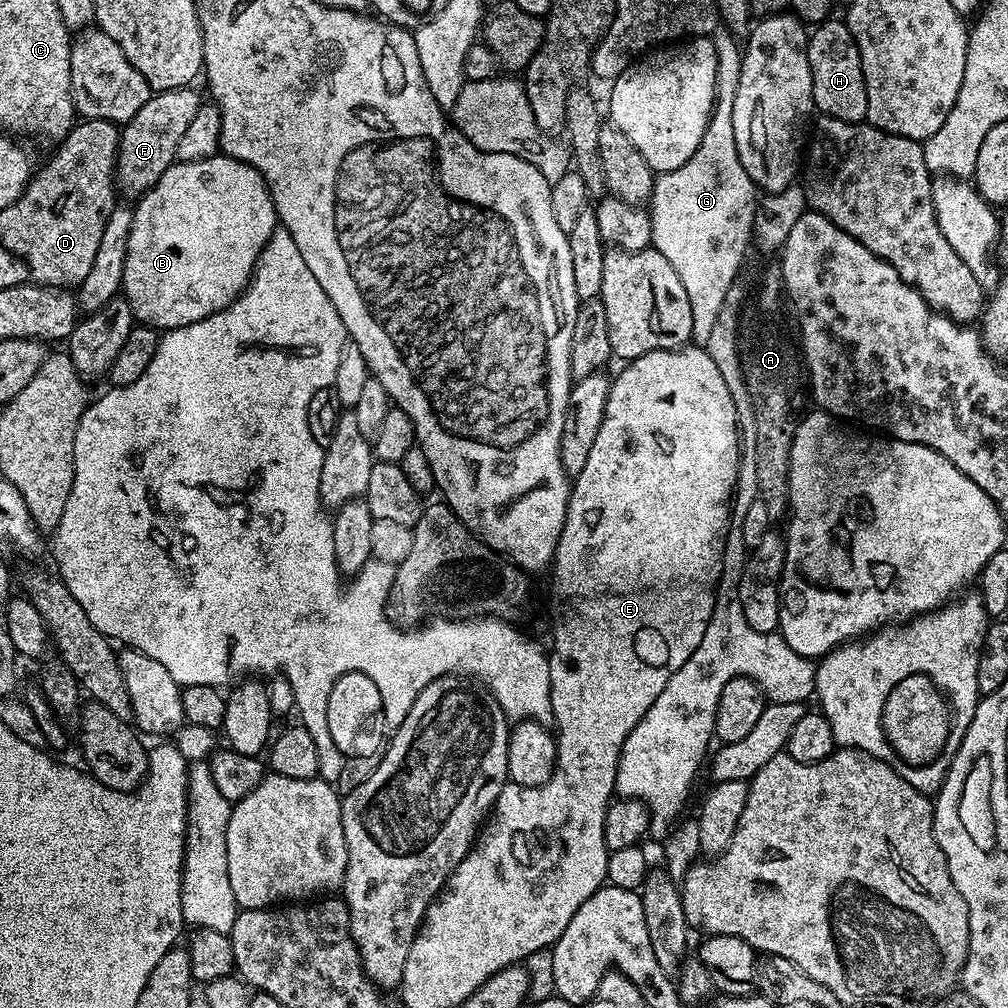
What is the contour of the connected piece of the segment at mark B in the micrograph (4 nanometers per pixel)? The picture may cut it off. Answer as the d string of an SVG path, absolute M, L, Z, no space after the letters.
M217 154L205 160L182 160L174 162L162 174L162 178L158 178L158 182L154 187L149 188L147 192L143 193L134 204L132 225L130 226L128 245L126 246L124 283L122 285L122 296L127 300L133 317L141 325L157 330L167 330L170 328L190 326L210 314L220 312L225 305L231 303L243 291L248 280L251 279L251 273L256 265L256 259L260 256L261 249L264 248L276 227L278 227L276 208L272 205L272 200L268 197L268 189L264 186L264 180L248 164L234 159L233 156L225 156L223 154Z

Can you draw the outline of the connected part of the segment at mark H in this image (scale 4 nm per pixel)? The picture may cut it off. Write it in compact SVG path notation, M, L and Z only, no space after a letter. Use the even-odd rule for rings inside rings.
M829 18L811 29L808 37L808 61L812 75L812 102L815 111L851 124L861 123L868 114L862 58L843 19Z

